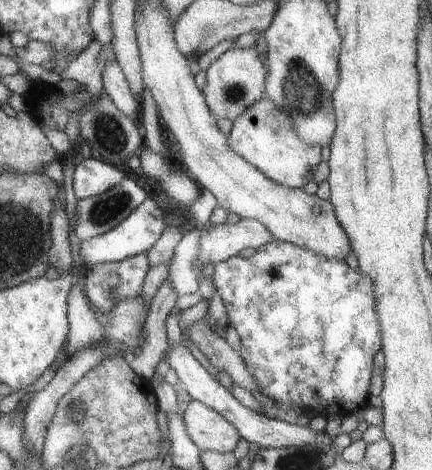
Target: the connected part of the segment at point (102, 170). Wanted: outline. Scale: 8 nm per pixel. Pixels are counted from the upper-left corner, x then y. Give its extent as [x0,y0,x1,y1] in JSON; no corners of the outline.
[73,156,126,200]

